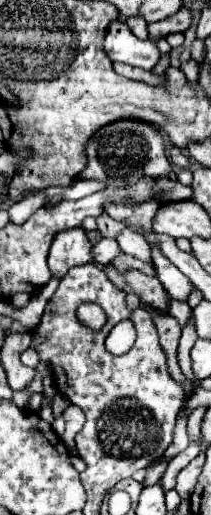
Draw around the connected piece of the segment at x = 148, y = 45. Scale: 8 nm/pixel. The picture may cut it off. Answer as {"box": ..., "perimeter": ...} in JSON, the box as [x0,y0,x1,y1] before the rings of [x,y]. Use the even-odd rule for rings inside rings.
{"box":[104,20,161,70],"perimeter":[[[118,20],[112,22],[106,32],[104,50],[112,62],[138,66],[144,70],[152,70],[161,57],[158,46],[152,40],[136,38],[130,28]]]}

